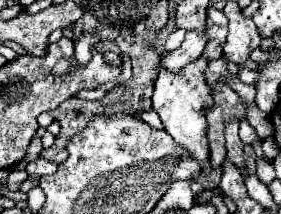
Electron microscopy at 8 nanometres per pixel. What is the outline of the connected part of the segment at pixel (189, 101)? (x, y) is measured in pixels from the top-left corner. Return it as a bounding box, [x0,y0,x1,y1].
[152,57,222,189]

